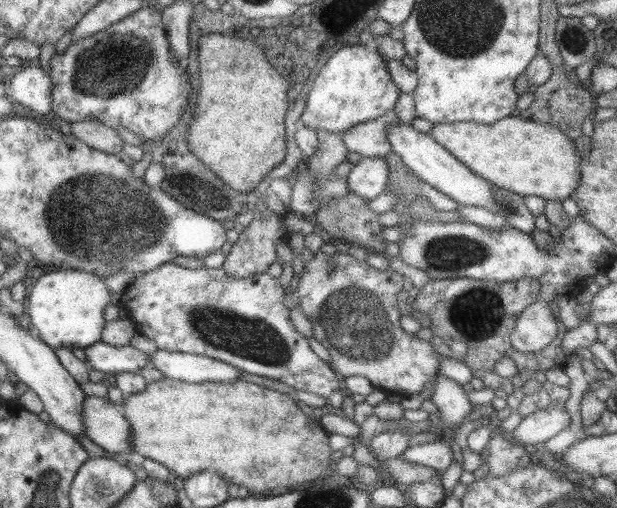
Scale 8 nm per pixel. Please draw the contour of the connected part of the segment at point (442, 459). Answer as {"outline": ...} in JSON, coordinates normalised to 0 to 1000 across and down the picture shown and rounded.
{"outline":[[[710,864],[658,882],[650,890],[650,902],[665,913],[694,917],[708,927],[720,927],[734,902],[724,866]]]}

